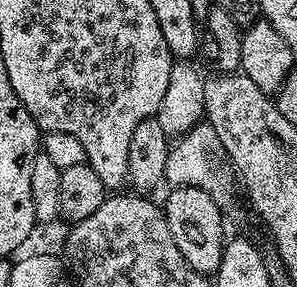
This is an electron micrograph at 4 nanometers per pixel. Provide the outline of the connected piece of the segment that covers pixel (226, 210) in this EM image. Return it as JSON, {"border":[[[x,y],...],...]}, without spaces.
{"border":[[[202,119],[188,134],[172,142],[166,161],[165,181],[173,187],[191,186],[207,192],[220,208],[224,218],[227,218],[228,230],[241,233],[244,232],[241,230],[245,227],[245,217],[236,197],[232,195],[235,179],[232,172],[225,165],[225,168],[223,167],[221,161],[223,162],[223,146],[220,138],[214,132],[213,125]]]}

